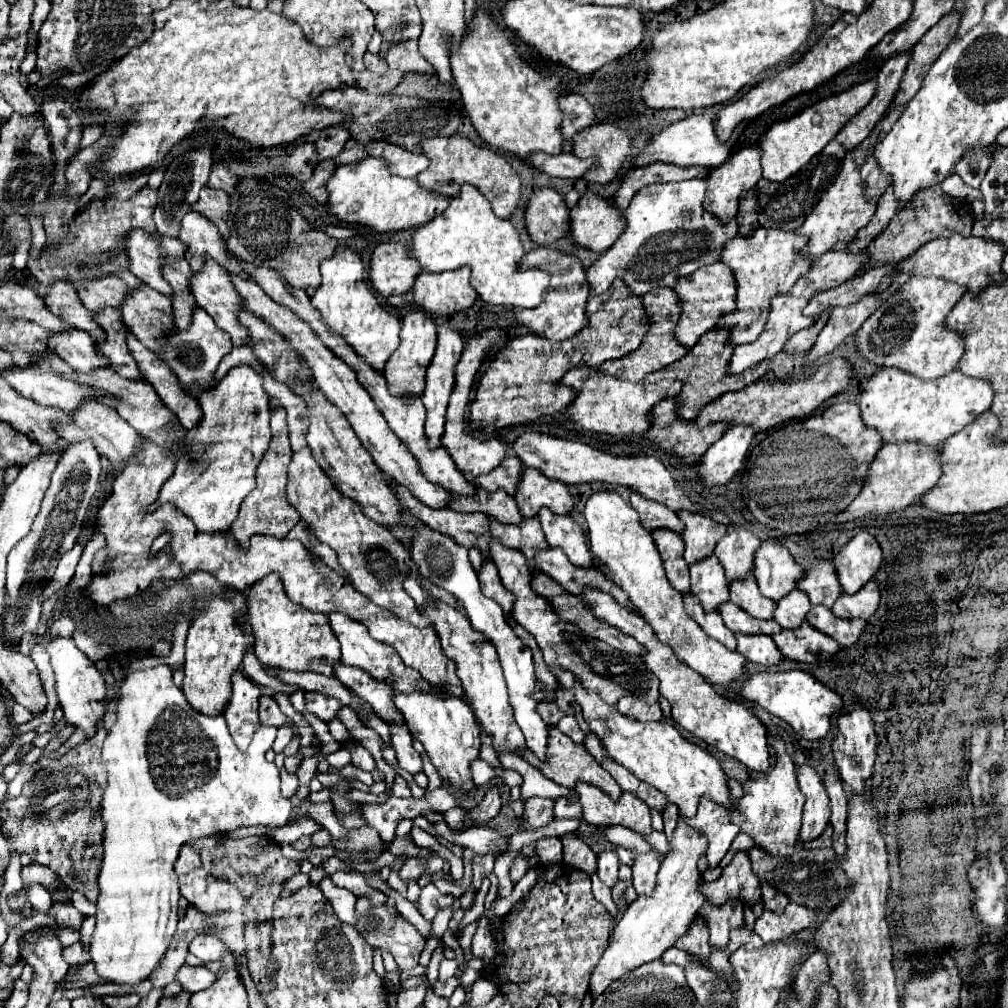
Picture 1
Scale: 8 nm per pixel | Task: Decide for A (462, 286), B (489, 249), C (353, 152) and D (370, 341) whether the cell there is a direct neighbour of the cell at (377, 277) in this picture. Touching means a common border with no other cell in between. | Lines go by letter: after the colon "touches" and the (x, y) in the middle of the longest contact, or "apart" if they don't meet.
A: touches (414, 282)
B: touches (414, 257)
C: apart
D: touches (369, 280)

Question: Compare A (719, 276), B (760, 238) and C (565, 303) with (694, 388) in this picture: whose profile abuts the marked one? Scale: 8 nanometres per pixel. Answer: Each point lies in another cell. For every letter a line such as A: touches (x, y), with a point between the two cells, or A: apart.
A: touches (702, 335)
B: touches (729, 334)
C: apart

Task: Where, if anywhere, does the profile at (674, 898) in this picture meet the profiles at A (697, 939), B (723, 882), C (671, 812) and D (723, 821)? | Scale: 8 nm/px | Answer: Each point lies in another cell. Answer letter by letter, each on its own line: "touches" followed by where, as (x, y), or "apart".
A: touches (686, 931)
B: touches (702, 892)
C: touches (675, 828)
D: touches (701, 831)

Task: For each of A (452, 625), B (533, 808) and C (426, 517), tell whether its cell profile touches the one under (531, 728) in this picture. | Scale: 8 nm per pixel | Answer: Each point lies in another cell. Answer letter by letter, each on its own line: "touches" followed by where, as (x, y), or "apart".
A: touches (502, 672)
B: apart
C: touches (447, 535)

